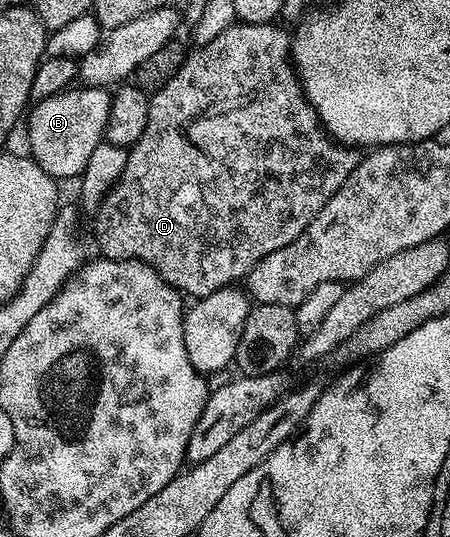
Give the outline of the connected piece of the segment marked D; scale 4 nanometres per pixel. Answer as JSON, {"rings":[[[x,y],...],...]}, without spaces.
{"rings":[[[237,22],[228,27],[209,43],[197,46],[197,51],[193,50],[187,56],[174,77],[151,96],[146,129],[142,129],[142,137],[138,137],[138,141],[128,151],[126,169],[94,211],[96,243],[100,246],[99,254],[103,258],[136,259],[139,263],[149,263],[177,291],[185,296],[192,295],[191,297],[201,299],[223,287],[239,284],[252,272],[254,265],[262,261],[262,257],[270,257],[270,253],[294,242],[301,233],[307,231],[314,217],[318,217],[322,205],[326,205],[326,201],[334,197],[346,177],[354,173],[354,169],[360,164],[361,152],[355,146],[337,143],[324,130],[316,110],[310,106],[304,95],[304,84],[290,58],[289,32],[287,35],[282,28],[276,26],[275,22]]]}

